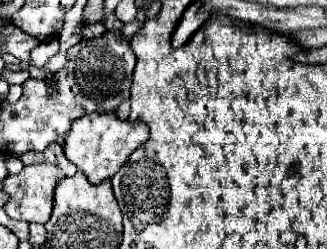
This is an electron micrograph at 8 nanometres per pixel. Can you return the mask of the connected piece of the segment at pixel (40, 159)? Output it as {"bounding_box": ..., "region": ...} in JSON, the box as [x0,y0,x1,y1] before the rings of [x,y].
{"bounding_box":[21,143,77,177],"region":[[[51,143],[51,145],[49,145],[45,151],[41,151],[41,153],[31,151],[31,153],[23,155],[21,161],[23,161],[25,165],[33,165],[33,163],[51,163],[51,165],[57,165],[59,169],[63,169],[63,173],[65,173],[67,177],[71,177],[71,175],[77,171],[77,167],[63,155],[63,147],[61,147],[59,143]]]}

